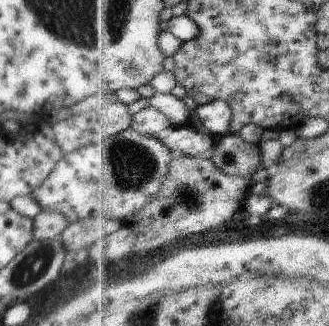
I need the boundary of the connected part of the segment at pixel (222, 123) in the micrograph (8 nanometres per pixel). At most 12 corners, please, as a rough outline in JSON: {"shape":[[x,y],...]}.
{"shape":[[218,100],[197,110],[211,135],[231,133],[234,111]]}

